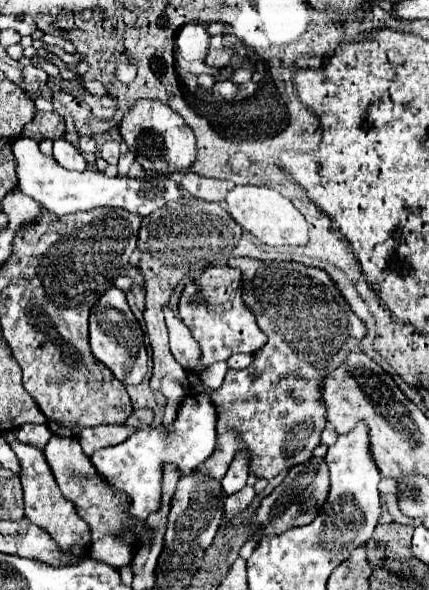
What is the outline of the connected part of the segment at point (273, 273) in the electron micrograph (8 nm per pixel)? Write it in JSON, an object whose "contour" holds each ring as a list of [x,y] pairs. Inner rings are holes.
{"contour":[[[247,257],[229,259],[229,265],[241,269],[243,301],[257,317],[259,327],[267,327],[269,341],[257,353],[253,353],[253,361],[249,367],[239,371],[229,369],[223,387],[211,393],[217,405],[217,449],[207,461],[195,467],[195,473],[221,481],[237,453],[241,449],[247,449],[249,475],[271,481],[281,471],[287,471],[293,465],[301,463],[297,459],[303,459],[305,463],[313,457],[313,449],[321,443],[319,433],[327,423],[323,417],[323,403],[319,401],[319,381],[323,379],[323,375],[335,369],[335,365],[341,365],[345,361],[347,351],[359,347],[365,335],[365,325],[349,309],[325,271],[305,267],[301,263],[257,261]]]}

